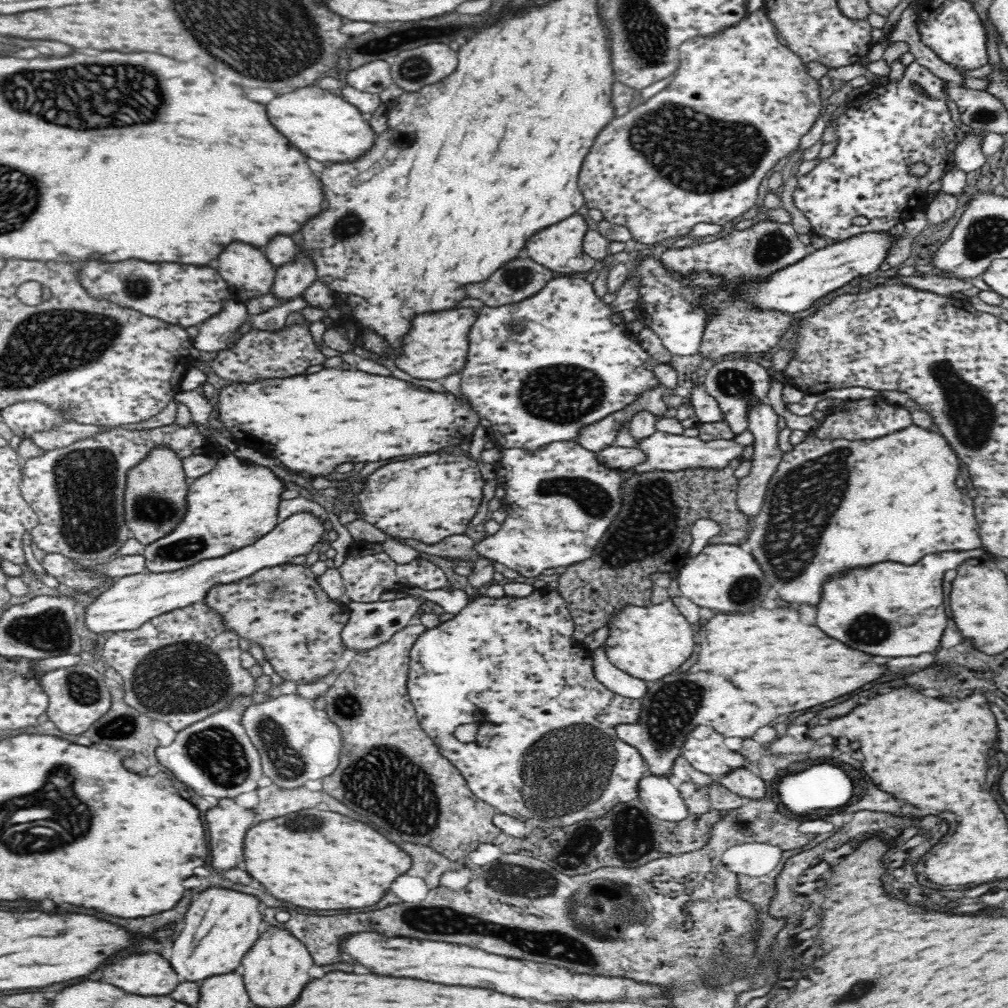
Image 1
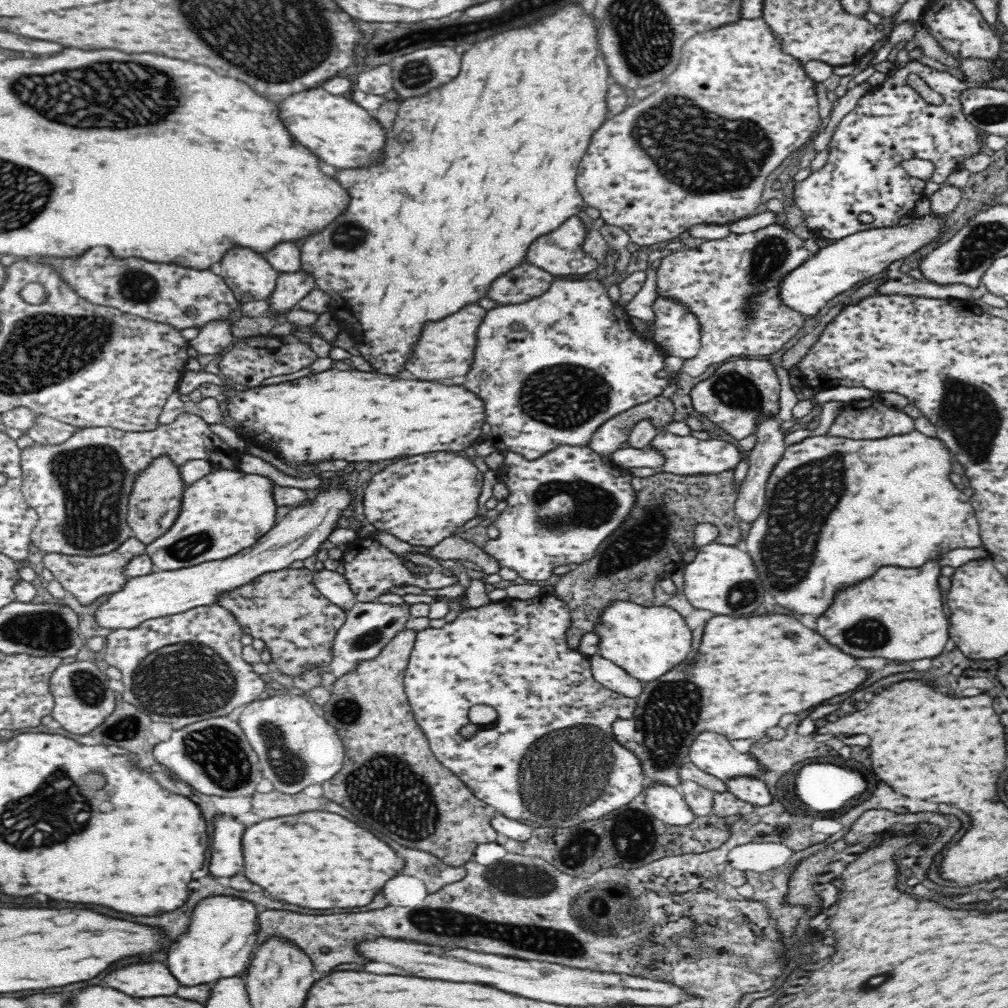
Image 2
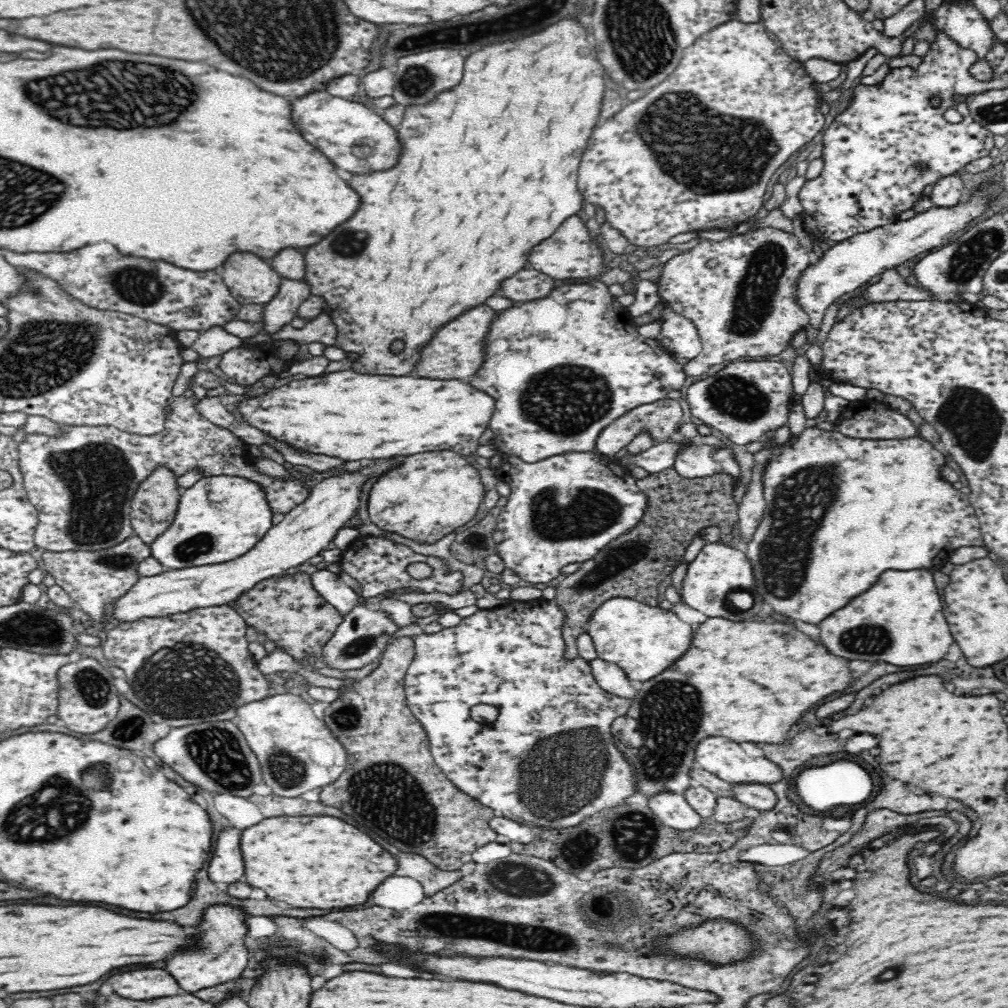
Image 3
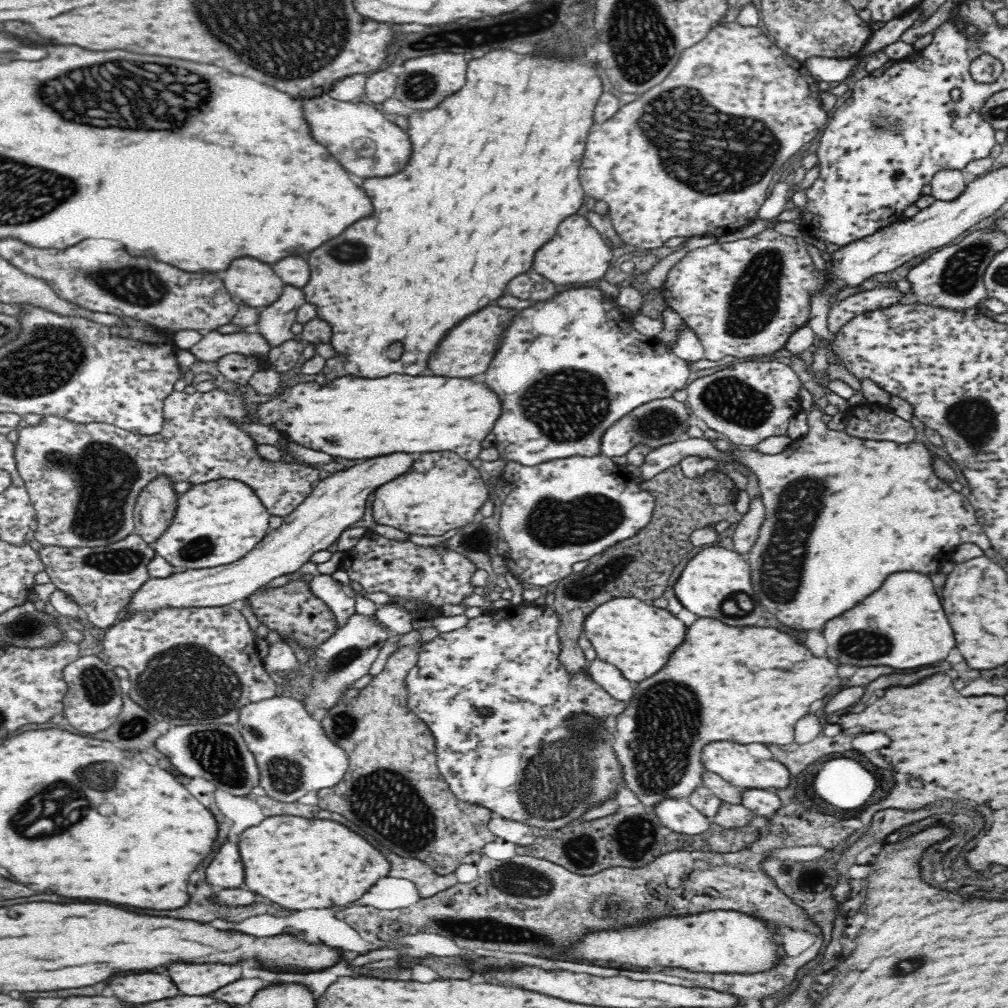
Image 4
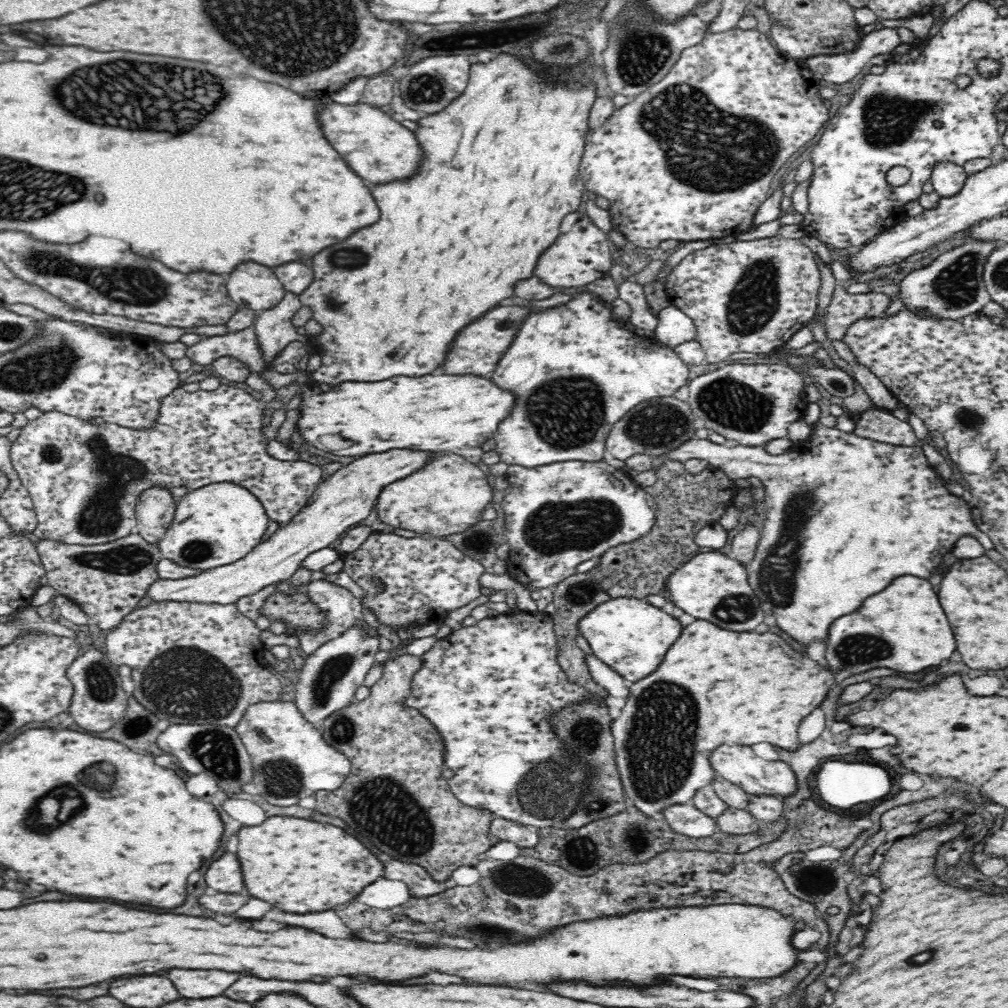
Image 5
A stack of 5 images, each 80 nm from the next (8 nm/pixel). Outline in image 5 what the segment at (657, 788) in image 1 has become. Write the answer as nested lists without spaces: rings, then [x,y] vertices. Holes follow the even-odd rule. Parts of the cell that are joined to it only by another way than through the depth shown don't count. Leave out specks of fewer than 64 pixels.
[[[692,802],[684,804],[670,804],[666,806],[659,817],[664,818],[668,826],[678,832],[692,838],[712,836],[717,824],[711,816],[698,810]]]

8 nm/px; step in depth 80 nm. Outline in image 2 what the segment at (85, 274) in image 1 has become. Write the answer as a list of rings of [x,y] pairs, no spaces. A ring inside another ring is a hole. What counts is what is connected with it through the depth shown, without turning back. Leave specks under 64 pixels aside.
[[[90,248],[86,256],[82,258],[49,258],[38,259],[54,265],[60,276],[82,297],[95,305],[112,306],[119,308],[122,312],[130,312],[141,316],[146,320],[154,320],[162,324],[169,324],[178,330],[185,328],[200,328],[210,320],[228,318],[232,310],[241,307],[239,300],[236,300],[232,289],[226,281],[218,276],[212,269],[194,269],[174,266],[174,263],[152,263],[148,260],[128,258],[119,260],[108,256],[108,248]]]

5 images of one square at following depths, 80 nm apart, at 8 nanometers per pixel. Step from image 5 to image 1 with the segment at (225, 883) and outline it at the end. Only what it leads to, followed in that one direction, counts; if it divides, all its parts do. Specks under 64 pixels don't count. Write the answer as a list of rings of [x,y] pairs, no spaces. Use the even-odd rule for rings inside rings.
[[[220,798],[218,804],[206,812],[206,824],[210,832],[212,866],[228,870],[243,865],[242,844],[248,828],[256,824],[255,811],[240,806],[234,798]]]

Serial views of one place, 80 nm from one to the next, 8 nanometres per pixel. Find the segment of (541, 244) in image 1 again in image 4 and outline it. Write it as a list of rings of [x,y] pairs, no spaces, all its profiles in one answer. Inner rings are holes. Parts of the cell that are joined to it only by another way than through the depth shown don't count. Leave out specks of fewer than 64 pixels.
[[[577,213],[565,218],[559,224],[554,238],[534,254],[534,272],[542,274],[554,284],[582,284],[602,278],[615,258],[612,256],[612,248],[604,242],[602,234],[591,221],[591,218]]]

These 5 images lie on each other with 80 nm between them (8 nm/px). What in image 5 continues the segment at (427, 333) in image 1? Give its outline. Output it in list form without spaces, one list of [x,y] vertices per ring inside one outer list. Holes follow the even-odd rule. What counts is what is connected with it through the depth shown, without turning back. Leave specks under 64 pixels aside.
[[[498,306],[486,312],[486,316],[480,316],[480,320],[474,320],[470,326],[462,328],[458,336],[454,338],[454,344],[446,356],[446,362],[438,372],[450,372],[450,374],[476,374],[486,376],[496,368],[496,362],[500,356],[508,350],[514,334],[518,332],[522,320],[530,314],[530,308],[522,306]]]

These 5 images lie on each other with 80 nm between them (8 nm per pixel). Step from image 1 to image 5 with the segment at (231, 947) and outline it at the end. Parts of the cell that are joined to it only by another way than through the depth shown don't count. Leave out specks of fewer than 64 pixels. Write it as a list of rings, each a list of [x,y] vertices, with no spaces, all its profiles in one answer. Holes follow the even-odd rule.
[[[168,970],[170,980],[184,998],[212,998],[220,996],[228,986],[232,986],[240,974],[230,974],[222,970]]]

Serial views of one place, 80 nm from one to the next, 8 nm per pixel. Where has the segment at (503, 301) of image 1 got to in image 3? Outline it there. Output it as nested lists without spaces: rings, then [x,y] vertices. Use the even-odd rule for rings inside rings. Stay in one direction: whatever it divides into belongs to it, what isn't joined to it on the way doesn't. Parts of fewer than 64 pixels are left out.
[[[522,270],[516,276],[504,280],[498,288],[498,294],[509,298],[514,304],[544,298],[554,290],[556,282],[551,276],[538,270]]]

